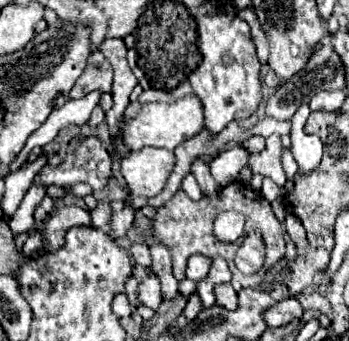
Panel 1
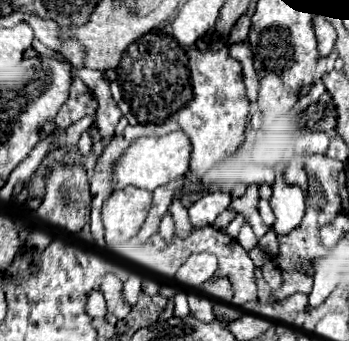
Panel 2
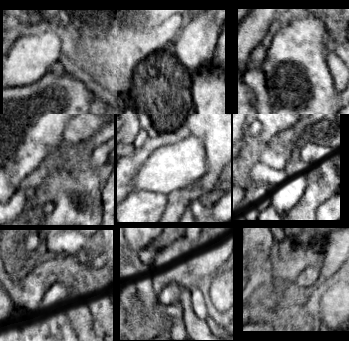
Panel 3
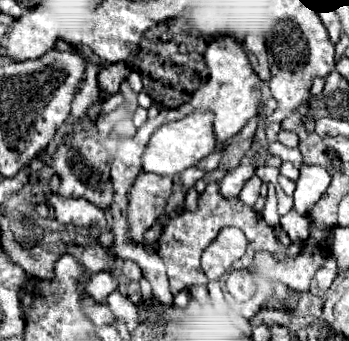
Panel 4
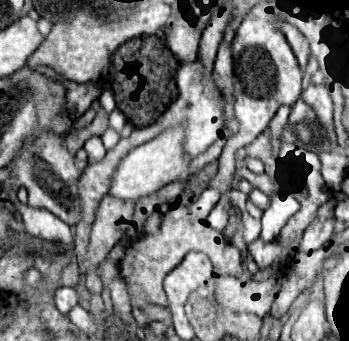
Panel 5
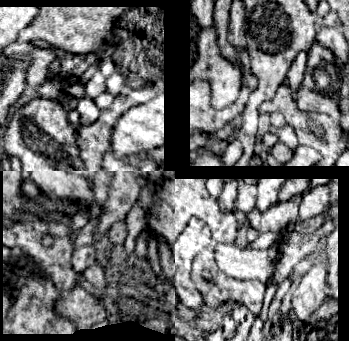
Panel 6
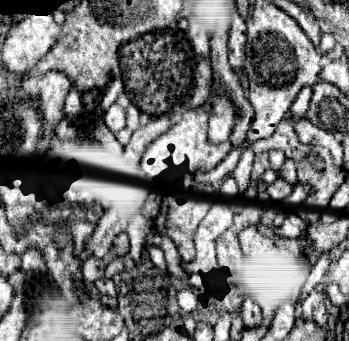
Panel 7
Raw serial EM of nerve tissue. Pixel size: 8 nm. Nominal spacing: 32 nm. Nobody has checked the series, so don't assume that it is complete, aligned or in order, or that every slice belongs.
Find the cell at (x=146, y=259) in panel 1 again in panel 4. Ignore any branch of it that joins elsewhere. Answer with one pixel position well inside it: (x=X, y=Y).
(x=131, y=269)

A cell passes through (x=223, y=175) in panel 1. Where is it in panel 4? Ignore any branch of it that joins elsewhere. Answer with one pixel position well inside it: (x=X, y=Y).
(x=233, y=184)

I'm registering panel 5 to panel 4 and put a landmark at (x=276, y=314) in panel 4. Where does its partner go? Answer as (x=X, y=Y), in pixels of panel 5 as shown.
(x=239, y=340)

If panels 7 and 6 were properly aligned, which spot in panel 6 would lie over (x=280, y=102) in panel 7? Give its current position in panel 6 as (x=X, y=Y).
(x=278, y=67)

